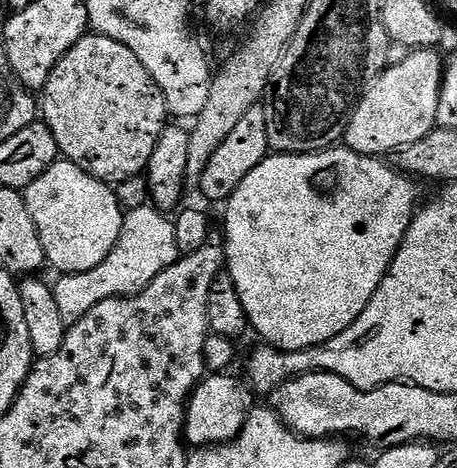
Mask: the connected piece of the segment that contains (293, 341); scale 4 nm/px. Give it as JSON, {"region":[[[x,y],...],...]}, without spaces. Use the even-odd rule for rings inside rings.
{"region":[[[335,145],[327,147],[324,151],[313,151],[307,155],[280,155],[271,154],[263,163],[256,165],[244,181],[240,181],[240,189],[232,193],[232,197],[226,200],[224,210],[226,210],[226,252],[225,270],[232,277],[236,285],[236,293],[240,293],[240,302],[244,305],[246,322],[259,335],[259,340],[265,341],[271,347],[277,347],[280,351],[306,351],[309,347],[321,347],[323,343],[332,341],[344,329],[364,313],[368,301],[380,289],[380,281],[384,281],[384,273],[392,265],[400,245],[404,241],[404,233],[408,233],[408,225],[414,220],[414,213],[419,206],[418,199],[419,184],[411,176],[402,174],[389,162],[372,155],[361,155],[356,153],[351,147],[345,145]]]}

